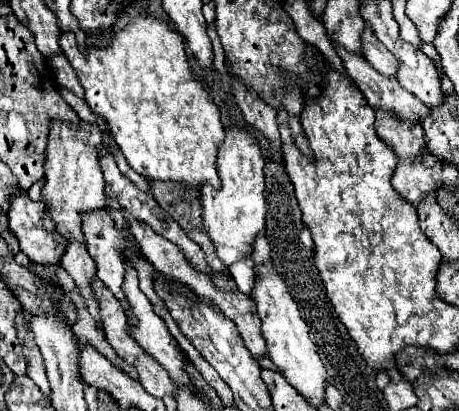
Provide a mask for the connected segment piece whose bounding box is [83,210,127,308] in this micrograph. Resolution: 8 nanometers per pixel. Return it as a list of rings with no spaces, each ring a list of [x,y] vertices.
[[[97,210],[93,214],[87,214],[87,218],[83,218],[83,234],[87,234],[87,250],[97,262],[97,278],[127,308],[121,290],[125,276],[125,266],[123,266],[125,242],[121,232],[115,228],[109,212]]]

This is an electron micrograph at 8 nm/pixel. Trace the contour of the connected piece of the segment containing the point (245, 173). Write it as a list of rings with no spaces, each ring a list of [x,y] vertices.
[[[229,130],[225,136],[223,146],[219,148],[219,158],[217,158],[217,166],[219,166],[219,176],[221,176],[221,190],[213,190],[211,186],[203,186],[201,190],[201,202],[203,202],[203,224],[205,230],[211,238],[211,242],[215,244],[215,254],[217,258],[229,268],[239,260],[251,258],[253,250],[255,250],[255,240],[259,236],[259,232],[265,230],[265,218],[267,218],[267,204],[263,198],[265,192],[265,176],[263,176],[263,156],[259,150],[257,140],[245,132],[245,130]]]

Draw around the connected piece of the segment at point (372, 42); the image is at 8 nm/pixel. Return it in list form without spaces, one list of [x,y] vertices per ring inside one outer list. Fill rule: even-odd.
[[[367,26],[363,32],[363,52],[365,52],[365,60],[385,78],[395,78],[397,70],[399,70],[399,62],[395,62],[395,56],[379,42],[379,38],[375,38],[373,30]]]

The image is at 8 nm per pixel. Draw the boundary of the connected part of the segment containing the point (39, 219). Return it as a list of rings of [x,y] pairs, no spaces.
[[[25,190],[9,196],[9,226],[19,238],[21,252],[39,264],[57,264],[63,256],[55,234],[51,234],[51,218],[43,210],[43,202],[33,202]]]

